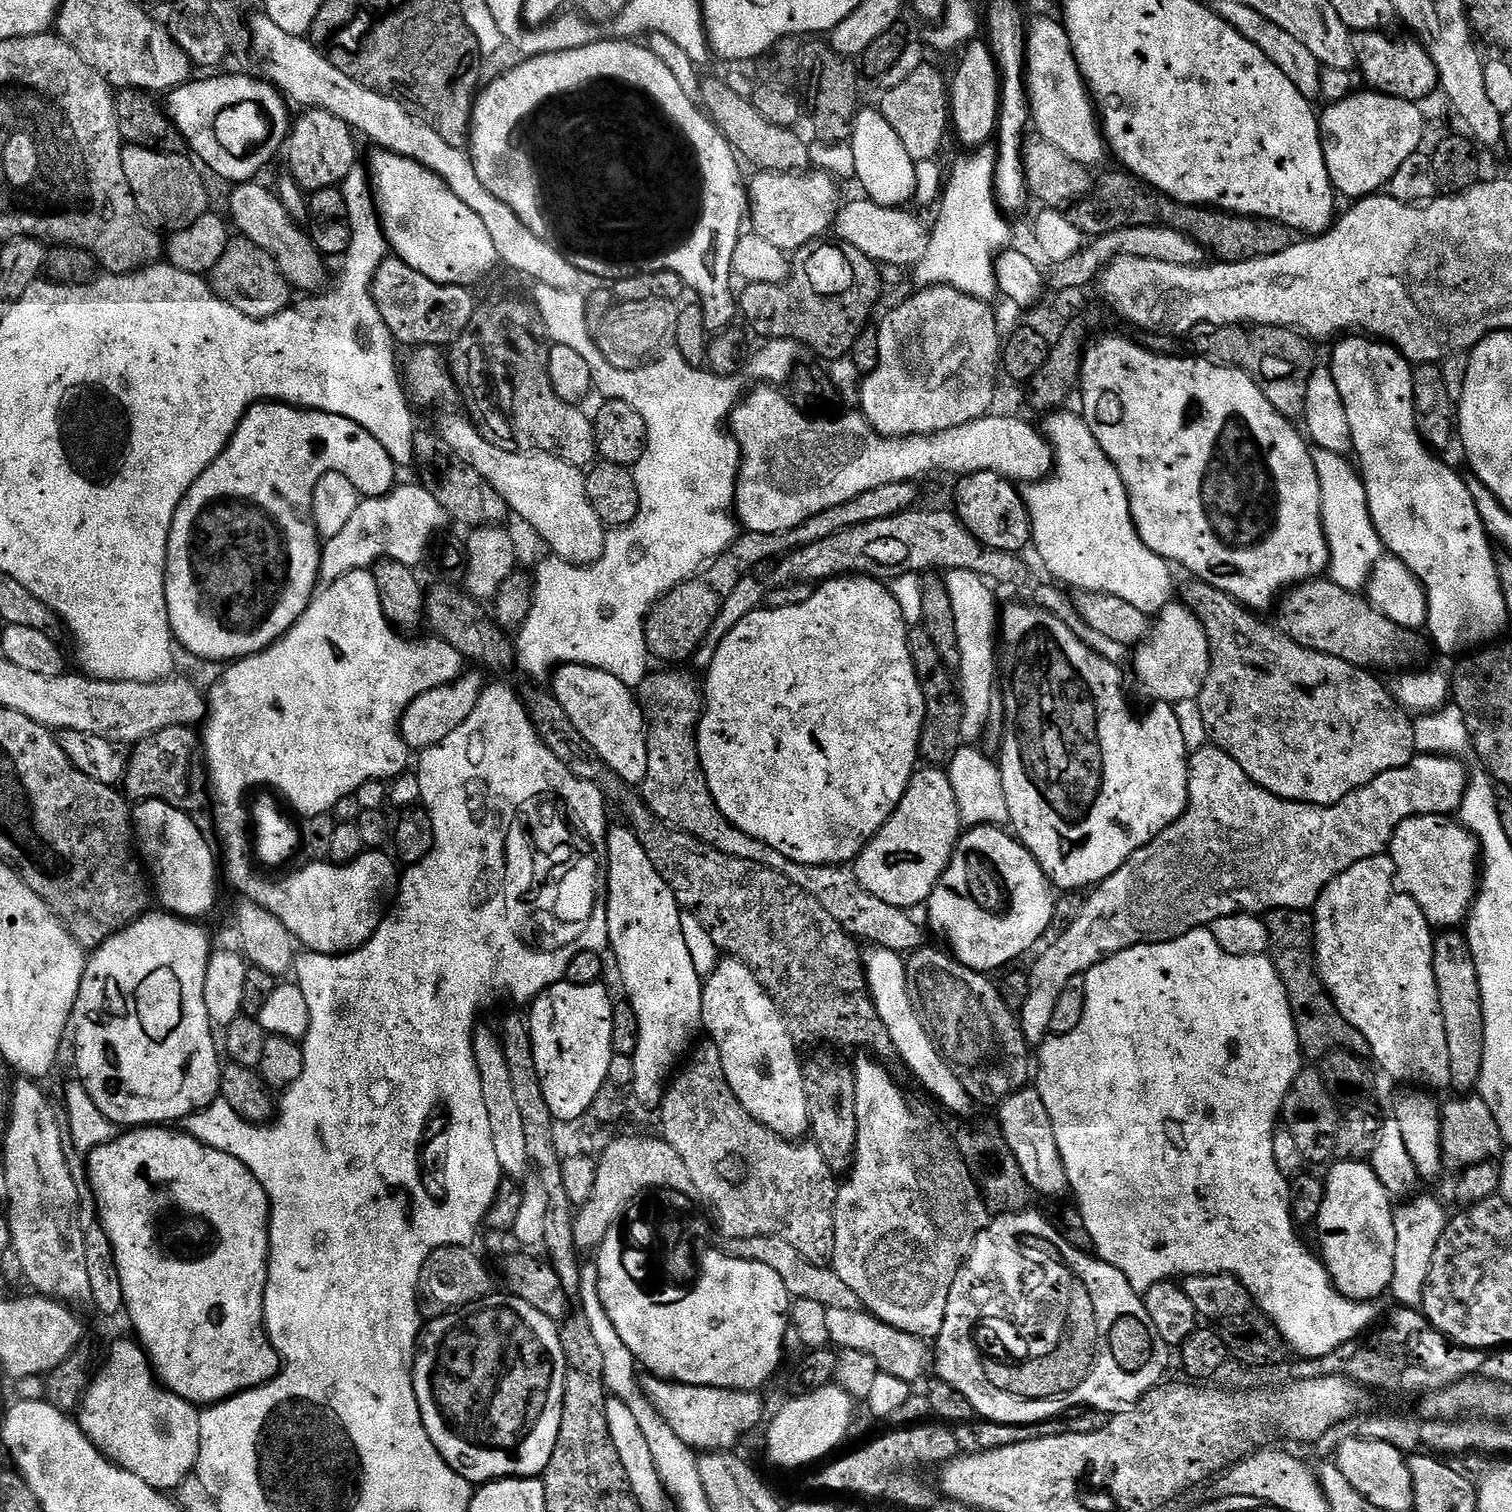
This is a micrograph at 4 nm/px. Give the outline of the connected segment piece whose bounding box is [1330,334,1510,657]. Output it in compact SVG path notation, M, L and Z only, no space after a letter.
M1348 334L1335 341L1336 349L1332 352L1332 377L1334 384L1338 386L1338 394L1342 394L1342 406L1346 406L1346 422L1350 422L1350 434L1352 435L1351 451L1354 455L1355 463L1358 465L1361 480L1364 481L1366 498L1368 499L1368 509L1374 530L1378 538L1384 544L1389 557L1401 560L1411 572L1420 580L1420 585L1424 587L1424 593L1428 599L1428 622L1426 632L1432 635L1432 640L1448 656L1459 657L1469 650L1479 649L1481 646L1488 646L1493 643L1495 636L1500 636L1504 632L1510 620L1510 614L1506 610L1506 598L1502 594L1502 586L1498 578L1496 569L1497 553L1492 552L1493 541L1488 535L1488 529L1484 527L1482 518L1478 514L1478 506L1468 489L1468 481L1462 475L1459 476L1448 464L1443 464L1441 457L1433 449L1424 443L1420 429L1416 423L1416 407L1414 406L1414 382L1412 374L1413 365L1407 358L1397 352L1391 344L1387 342L1377 342L1364 334Z

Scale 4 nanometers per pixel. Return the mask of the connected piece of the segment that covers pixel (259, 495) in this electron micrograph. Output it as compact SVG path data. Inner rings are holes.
M279 402L258 403L244 415L235 434L230 438L230 442L222 450L222 454L218 454L216 461L196 479L194 486L190 486L190 490L182 498L182 502L174 514L174 522L170 526L166 574L164 575L166 606L170 614L172 635L175 643L181 649L184 647L190 655L197 656L200 660L224 660L223 662L243 660L245 656L265 652L271 644L277 644L296 625L298 618L302 618L302 614L308 608L308 603L317 595L316 584L318 585L320 580L320 548L318 547L316 525L312 523L311 518L312 499L318 482L331 472L337 472L350 478L352 485L364 498L384 496L398 484L398 479L396 480L398 466L390 458L390 454L384 449L382 442L378 442L378 438L374 438L374 434L370 434L362 426L350 422L350 418ZM252 504L264 512L252 512Z

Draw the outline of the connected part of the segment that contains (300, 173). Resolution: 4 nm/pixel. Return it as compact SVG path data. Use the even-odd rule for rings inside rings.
M309 108L301 113L297 120L295 117L282 149L282 160L288 163L288 168L292 171L289 172L291 179L308 194L343 185L346 174L358 167L357 137L353 129L342 122L342 118L321 108Z

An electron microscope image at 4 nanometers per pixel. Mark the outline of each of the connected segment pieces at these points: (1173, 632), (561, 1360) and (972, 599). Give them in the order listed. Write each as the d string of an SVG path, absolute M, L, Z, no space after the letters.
M1170 602L1166 607L1162 609L1160 613L1155 617L1154 623L1151 625L1150 631L1139 644L1135 645L1134 651L1136 652L1132 656L1132 664L1136 667L1136 676L1144 683L1144 688L1153 697L1151 698L1156 702L1167 702L1173 706L1183 700L1196 700L1199 697L1202 686L1206 682L1208 677L1208 639L1204 633L1204 627L1200 625L1200 619L1189 610L1183 602Z
M511 1294L503 1295L485 1296L482 1300L466 1305L465 1308L447 1312L445 1316L440 1316L437 1320L427 1321L423 1325L422 1335L418 1341L416 1362L412 1366L412 1381L422 1414L422 1422L426 1426L426 1434L430 1434L434 1446L440 1451L444 1461L473 1486L483 1486L493 1480L539 1477L550 1466L550 1458L558 1442L558 1430L562 1426L564 1371L568 1368L568 1363L564 1357L564 1347L560 1341L560 1328L557 1321L546 1318L542 1310L534 1310L534 1306L530 1306L530 1302L522 1302L522 1298Z
M954 570L945 575L944 586L950 594L956 634L961 654L958 669L958 699L962 708L961 741L976 742L984 732L994 704L994 682L998 680L998 604L989 583L968 570Z

